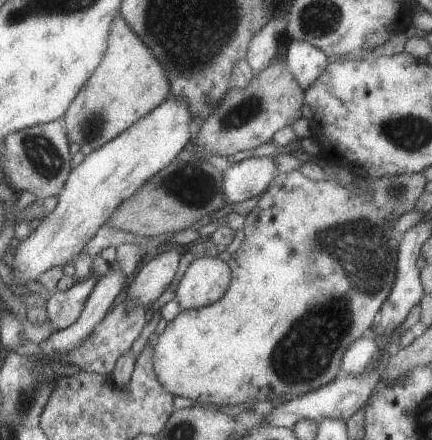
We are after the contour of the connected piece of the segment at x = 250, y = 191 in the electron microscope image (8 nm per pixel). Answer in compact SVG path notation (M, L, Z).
M250 157L234 163L222 173L222 190L227 202L242 202L259 196L278 174L272 157Z

